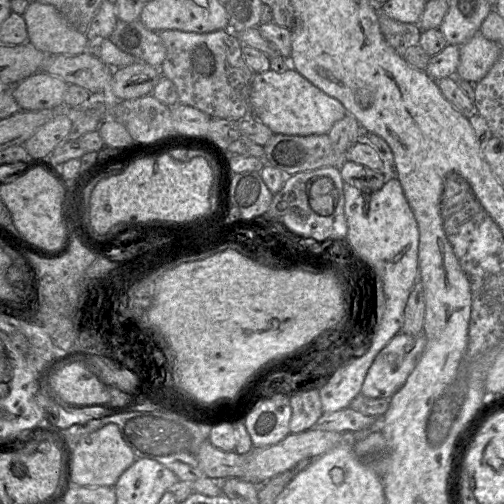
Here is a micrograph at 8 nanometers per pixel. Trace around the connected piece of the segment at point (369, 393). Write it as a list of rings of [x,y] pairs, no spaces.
[[[398,333],[379,352],[369,368],[361,394],[369,398],[390,399],[405,384],[426,346],[424,333]]]

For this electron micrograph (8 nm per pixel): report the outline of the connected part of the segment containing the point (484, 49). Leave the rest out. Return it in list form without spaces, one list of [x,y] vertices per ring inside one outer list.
[[[480,32],[460,46],[456,75],[472,84],[482,80],[500,56],[500,47]]]

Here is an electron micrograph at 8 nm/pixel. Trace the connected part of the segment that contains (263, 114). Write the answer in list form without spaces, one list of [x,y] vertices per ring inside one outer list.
[[[290,67],[283,73],[269,69],[254,76],[250,92],[251,113],[273,134],[309,136],[328,134],[332,126],[347,114],[337,99],[325,94]]]

